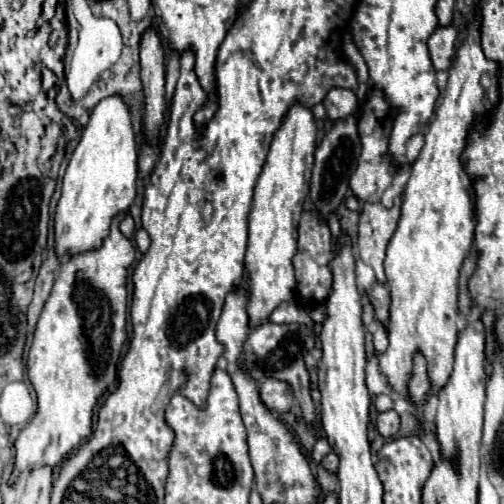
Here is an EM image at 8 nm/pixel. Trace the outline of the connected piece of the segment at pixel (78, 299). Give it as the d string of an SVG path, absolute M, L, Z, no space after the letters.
M118 214L112 220L110 234L102 240L100 248L74 254L60 264L52 294L38 318L34 342L26 362L28 378L38 396L38 410L30 424L16 438L16 466L10 484L18 482L22 470L32 470L42 464L50 464L56 468L58 464L62 464L62 460L92 434L92 412L96 400L106 392L110 384L116 382L116 364L126 340L126 276L130 264L136 258L132 242L118 230L122 216L124 214Z

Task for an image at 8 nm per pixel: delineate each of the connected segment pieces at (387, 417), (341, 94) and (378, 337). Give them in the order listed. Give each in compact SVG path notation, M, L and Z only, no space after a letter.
M388 410L388 412L378 414L376 428L378 428L378 434L380 436L384 436L384 438L394 436L398 432L398 426L400 426L400 416L394 410Z
M332 88L326 98L322 100L322 104L328 110L328 116L332 120L340 120L346 118L348 114L354 114L358 108L358 96L354 90L340 90L340 88Z
M376 320L376 332L374 332L374 348L376 348L376 354L384 352L388 346L388 334L386 334L386 328L382 322Z

